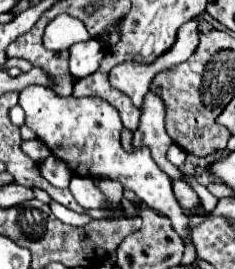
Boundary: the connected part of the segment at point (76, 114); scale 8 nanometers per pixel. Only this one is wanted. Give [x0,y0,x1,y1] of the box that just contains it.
[18,84,188,240]

